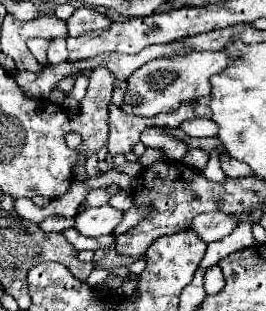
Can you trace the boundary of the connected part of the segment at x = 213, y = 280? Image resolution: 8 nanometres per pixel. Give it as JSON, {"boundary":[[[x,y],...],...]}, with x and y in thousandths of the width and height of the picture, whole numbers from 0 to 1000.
{"boundary":[[[801,855],[771,875],[771,939],[778,945],[816,945],[823,926],[846,920],[846,894],[831,881],[831,862],[823,855]]]}

